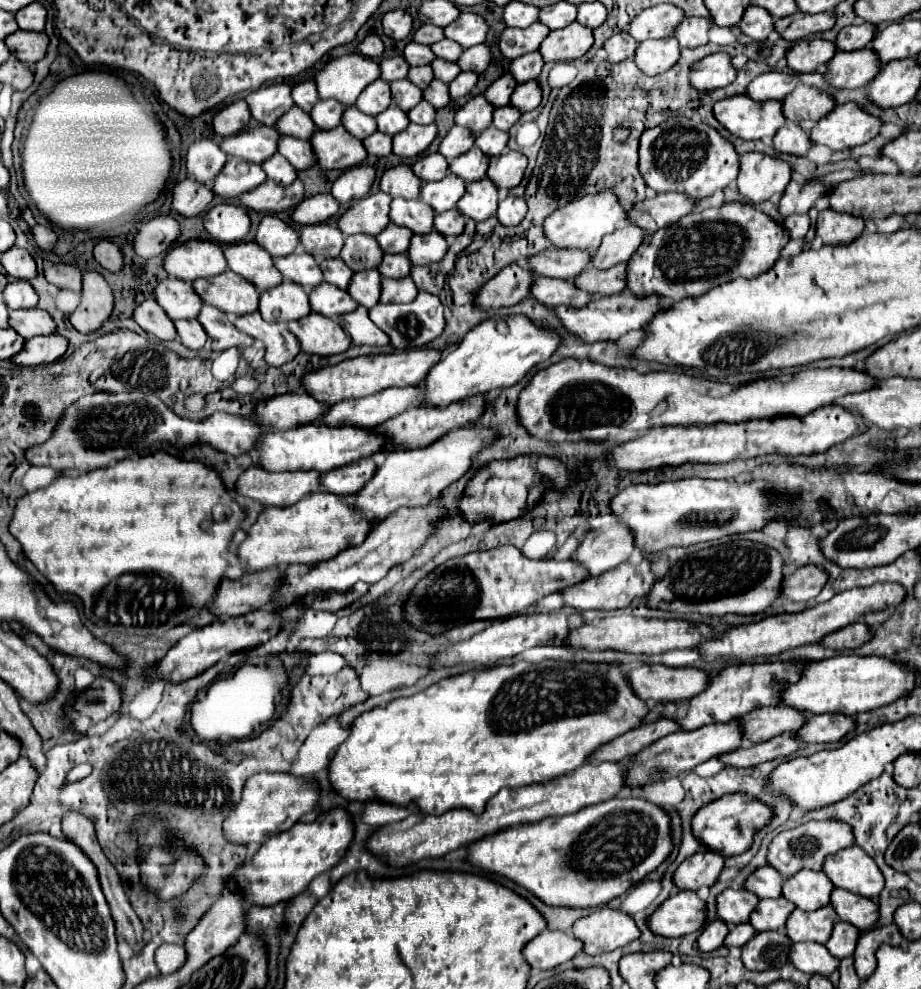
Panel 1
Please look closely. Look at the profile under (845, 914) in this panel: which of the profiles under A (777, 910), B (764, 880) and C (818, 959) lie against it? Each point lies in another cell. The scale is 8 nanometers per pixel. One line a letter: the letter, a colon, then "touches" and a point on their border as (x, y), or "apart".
A: apart
B: apart
C: apart

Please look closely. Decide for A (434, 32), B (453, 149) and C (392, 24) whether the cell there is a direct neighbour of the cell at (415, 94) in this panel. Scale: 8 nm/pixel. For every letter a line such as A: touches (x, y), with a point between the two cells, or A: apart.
A: apart
B: apart
C: apart

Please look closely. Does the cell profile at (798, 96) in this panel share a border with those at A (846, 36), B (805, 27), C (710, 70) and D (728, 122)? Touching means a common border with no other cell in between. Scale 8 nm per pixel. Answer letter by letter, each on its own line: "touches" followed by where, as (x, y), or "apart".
A: apart
B: apart
C: apart
D: touches (783, 111)

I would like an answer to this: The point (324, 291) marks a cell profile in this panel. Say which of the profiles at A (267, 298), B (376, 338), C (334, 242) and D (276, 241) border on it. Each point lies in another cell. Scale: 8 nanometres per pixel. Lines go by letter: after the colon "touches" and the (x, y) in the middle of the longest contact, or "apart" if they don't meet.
A: touches (308, 301)
B: touches (349, 312)
C: apart
D: apart

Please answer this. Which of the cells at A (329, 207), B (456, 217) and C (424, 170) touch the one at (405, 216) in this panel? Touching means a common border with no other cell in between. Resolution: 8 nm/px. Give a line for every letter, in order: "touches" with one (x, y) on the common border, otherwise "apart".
A: apart
B: touches (433, 221)
C: apart

